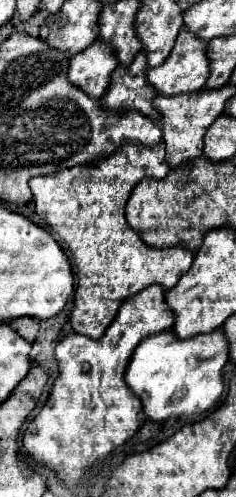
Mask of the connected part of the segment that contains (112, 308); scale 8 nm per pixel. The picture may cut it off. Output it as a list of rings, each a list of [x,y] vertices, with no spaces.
[[[162,142],[154,148],[156,150],[138,150],[138,146],[126,146],[126,150],[120,150],[118,154],[114,154],[114,158],[106,158],[106,162],[76,165],[66,168],[58,174],[38,176],[38,178],[30,180],[38,218],[44,220],[44,224],[68,246],[74,266],[76,266],[78,286],[76,286],[76,294],[74,294],[74,308],[70,314],[70,324],[78,334],[84,334],[92,340],[96,340],[104,334],[108,324],[114,320],[120,304],[128,296],[132,296],[152,284],[160,284],[162,288],[170,290],[172,286],[176,286],[178,278],[190,270],[192,260],[194,260],[194,254],[188,250],[180,250],[180,248],[158,250],[158,248],[146,246],[142,240],[136,238],[136,234],[132,232],[132,228],[128,226],[128,222],[124,218],[124,206],[126,206],[128,196],[134,190],[134,186],[138,186],[144,178],[158,180],[170,172],[166,158],[164,158]]]

